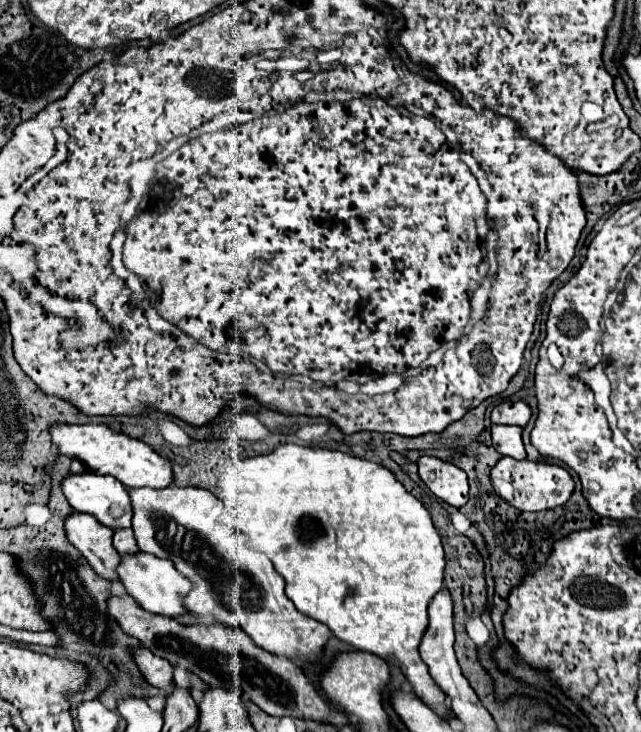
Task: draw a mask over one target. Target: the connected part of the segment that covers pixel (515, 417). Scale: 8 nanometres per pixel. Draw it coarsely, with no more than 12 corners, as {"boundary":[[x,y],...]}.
{"boundary":[[505,400],[491,412],[493,424],[525,426],[531,408],[525,402]]}

